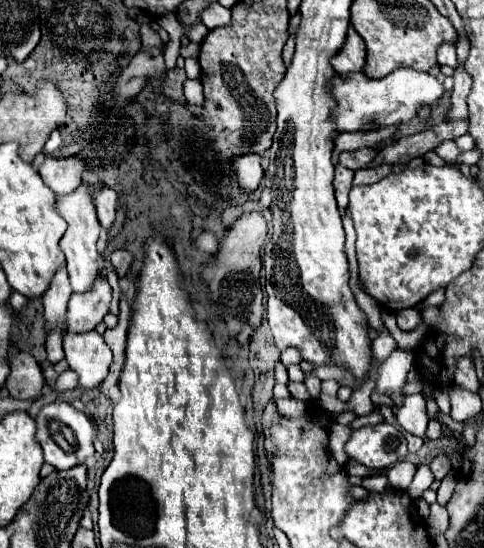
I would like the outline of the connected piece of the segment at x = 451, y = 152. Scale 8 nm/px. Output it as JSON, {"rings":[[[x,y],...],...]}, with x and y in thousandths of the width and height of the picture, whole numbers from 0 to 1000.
{"rings":[[[919,257],[919,261],[911,261],[907,268],[899,268],[895,276],[899,276],[911,290],[919,290],[919,297],[940,297],[940,294],[944,294],[944,283],[952,279],[936,257]]]}

